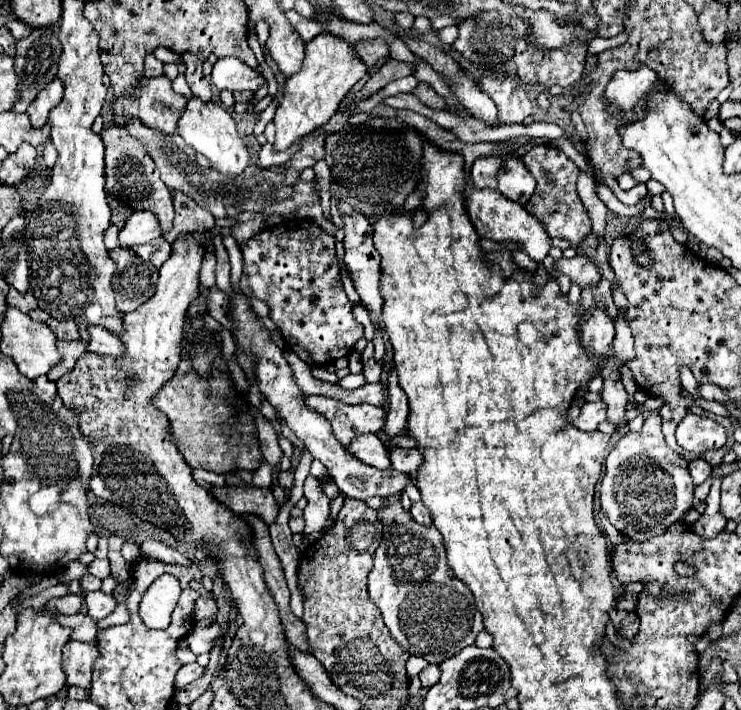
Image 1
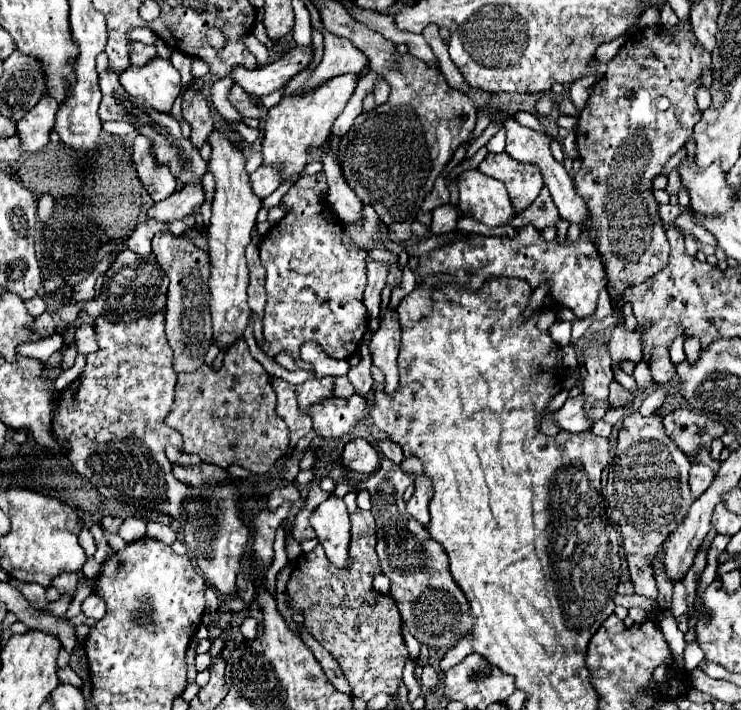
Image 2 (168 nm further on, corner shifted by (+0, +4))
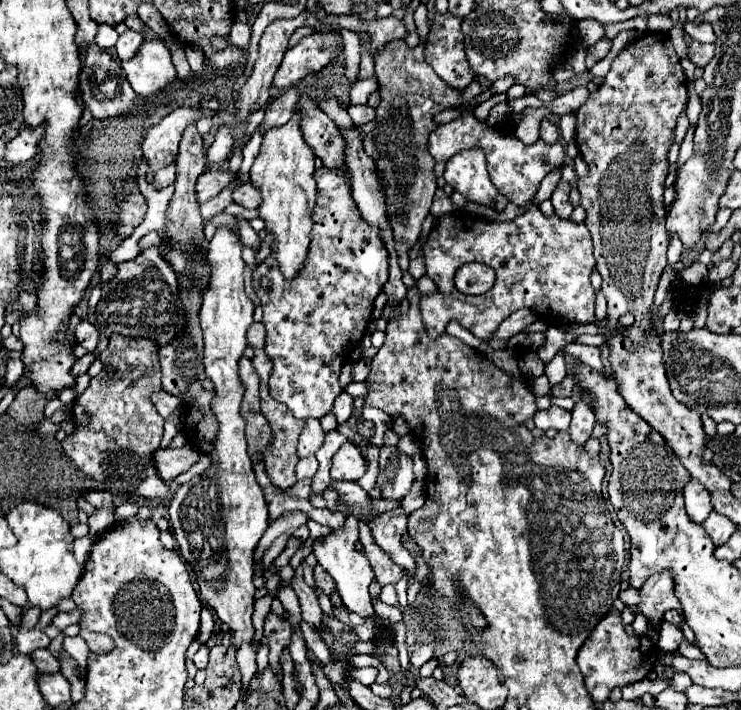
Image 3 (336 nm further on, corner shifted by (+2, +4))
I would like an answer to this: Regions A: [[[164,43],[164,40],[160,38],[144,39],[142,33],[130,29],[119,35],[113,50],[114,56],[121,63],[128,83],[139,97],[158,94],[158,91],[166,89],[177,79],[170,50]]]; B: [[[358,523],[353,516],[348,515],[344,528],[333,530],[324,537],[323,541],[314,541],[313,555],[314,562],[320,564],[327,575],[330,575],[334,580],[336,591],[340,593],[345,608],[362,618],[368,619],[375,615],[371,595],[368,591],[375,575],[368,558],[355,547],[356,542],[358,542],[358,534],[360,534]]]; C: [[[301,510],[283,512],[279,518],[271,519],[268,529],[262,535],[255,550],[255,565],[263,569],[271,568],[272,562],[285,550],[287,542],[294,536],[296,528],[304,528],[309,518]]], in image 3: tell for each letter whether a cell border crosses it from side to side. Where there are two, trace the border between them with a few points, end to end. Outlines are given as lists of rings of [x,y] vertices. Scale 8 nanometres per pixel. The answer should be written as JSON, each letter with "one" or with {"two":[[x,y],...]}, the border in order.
{"A":{"two":[[144,39],[131,57],[120,62]]},"B":"one","C":"one"}

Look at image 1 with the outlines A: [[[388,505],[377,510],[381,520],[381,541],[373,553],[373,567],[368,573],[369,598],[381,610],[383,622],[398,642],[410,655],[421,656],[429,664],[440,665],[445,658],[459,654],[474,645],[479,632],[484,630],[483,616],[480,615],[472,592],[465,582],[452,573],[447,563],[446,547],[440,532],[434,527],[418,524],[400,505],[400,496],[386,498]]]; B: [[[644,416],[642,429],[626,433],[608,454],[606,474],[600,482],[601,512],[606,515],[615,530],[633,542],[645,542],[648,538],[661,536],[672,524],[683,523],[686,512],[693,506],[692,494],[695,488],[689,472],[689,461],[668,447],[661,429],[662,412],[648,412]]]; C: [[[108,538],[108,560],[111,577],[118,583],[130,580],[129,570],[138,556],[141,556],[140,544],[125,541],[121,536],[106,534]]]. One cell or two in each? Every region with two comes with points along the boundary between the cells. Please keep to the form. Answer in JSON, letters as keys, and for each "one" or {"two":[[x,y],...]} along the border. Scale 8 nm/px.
{"A":"one","B":"one","C":{"two":[[125,541],[121,545],[120,553],[130,565]]}}

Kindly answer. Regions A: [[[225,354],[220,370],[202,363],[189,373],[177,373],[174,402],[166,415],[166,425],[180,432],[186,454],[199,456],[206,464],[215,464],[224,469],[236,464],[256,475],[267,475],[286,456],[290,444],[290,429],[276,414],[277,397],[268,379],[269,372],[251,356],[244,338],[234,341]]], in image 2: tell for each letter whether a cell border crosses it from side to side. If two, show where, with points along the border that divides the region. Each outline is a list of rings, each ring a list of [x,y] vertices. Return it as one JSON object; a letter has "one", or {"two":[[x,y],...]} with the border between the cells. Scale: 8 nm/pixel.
{"A":"one"}

